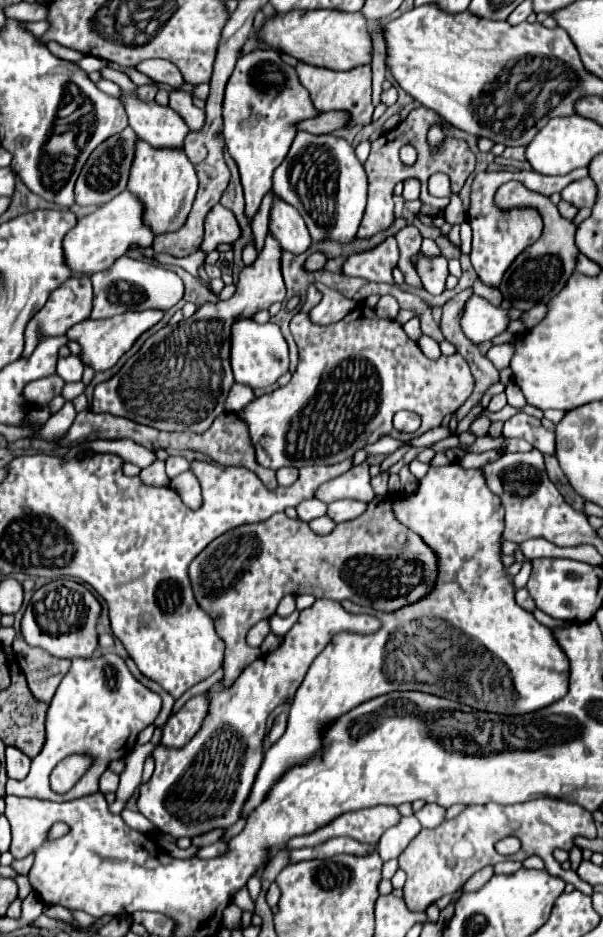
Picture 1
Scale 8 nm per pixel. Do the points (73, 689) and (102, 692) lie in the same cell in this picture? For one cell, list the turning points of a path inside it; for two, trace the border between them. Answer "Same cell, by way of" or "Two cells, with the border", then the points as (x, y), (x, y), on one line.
Same cell, by way of (87, 689)

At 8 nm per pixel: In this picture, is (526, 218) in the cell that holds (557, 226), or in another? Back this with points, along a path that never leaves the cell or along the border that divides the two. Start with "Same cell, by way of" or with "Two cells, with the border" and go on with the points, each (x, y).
Two cells, with the border (528, 247), (542, 236), (544, 224), (540, 213), (532, 208), (521, 208), (511, 211), (500, 210)

